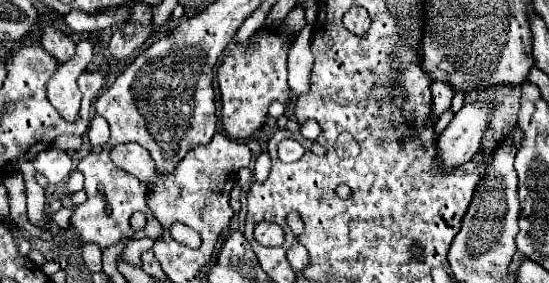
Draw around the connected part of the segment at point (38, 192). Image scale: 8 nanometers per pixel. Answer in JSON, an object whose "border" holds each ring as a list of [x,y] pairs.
{"border":[[[22,163],[20,173],[26,181],[26,197],[28,197],[28,219],[32,225],[40,227],[42,231],[48,231],[48,225],[44,221],[44,207],[46,207],[46,195],[44,189],[36,183],[34,167],[30,163]]]}

